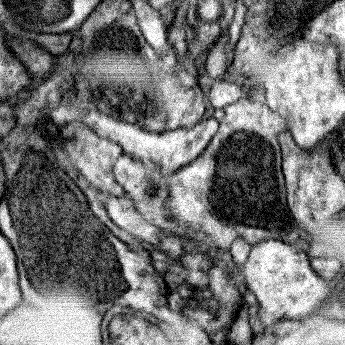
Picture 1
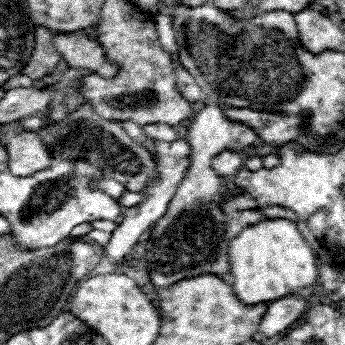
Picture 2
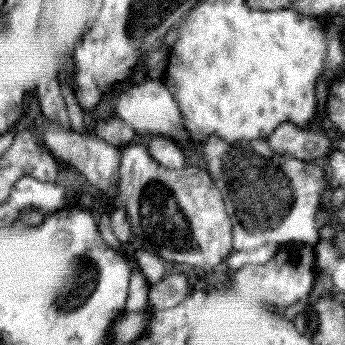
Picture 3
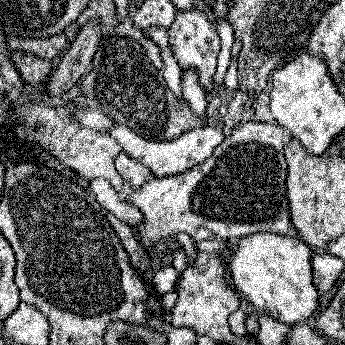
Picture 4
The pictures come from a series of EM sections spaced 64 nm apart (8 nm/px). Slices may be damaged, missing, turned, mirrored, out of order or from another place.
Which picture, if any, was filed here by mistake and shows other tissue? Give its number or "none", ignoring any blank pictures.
3

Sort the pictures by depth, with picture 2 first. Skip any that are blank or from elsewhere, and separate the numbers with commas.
2, 4, 1

